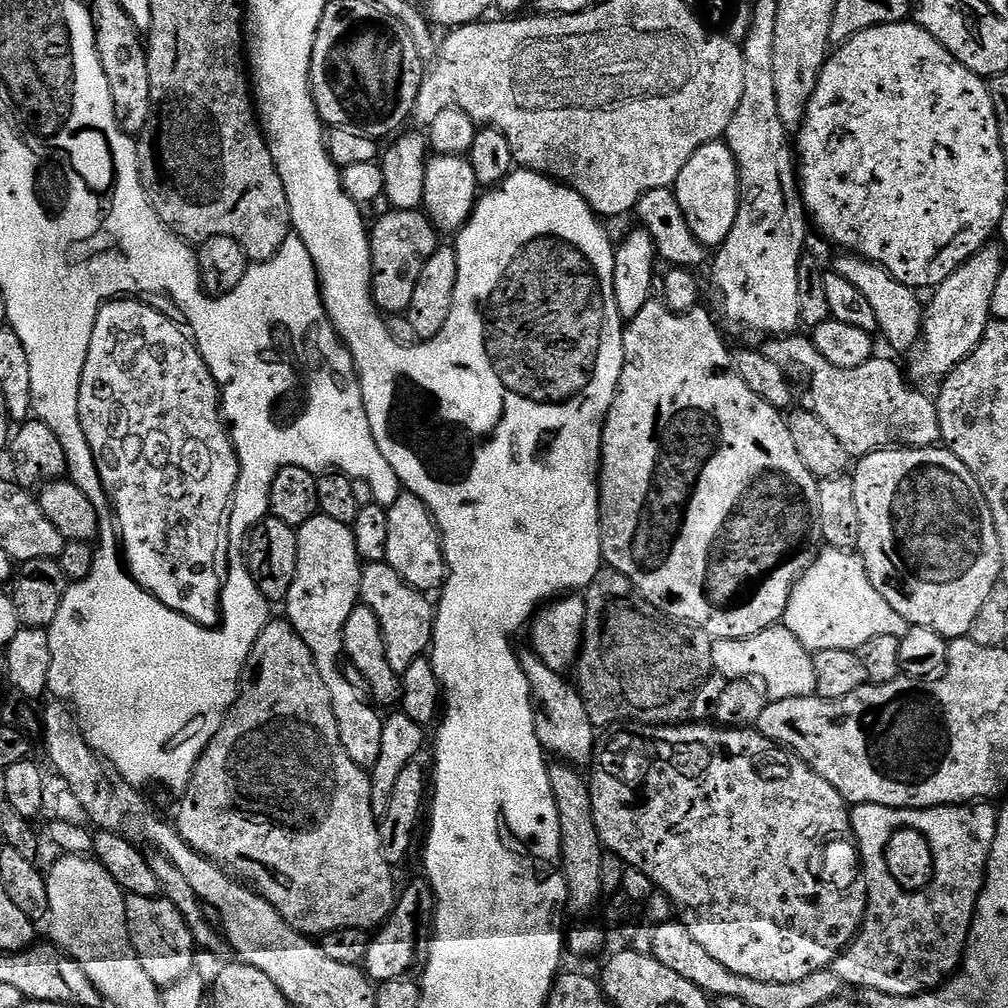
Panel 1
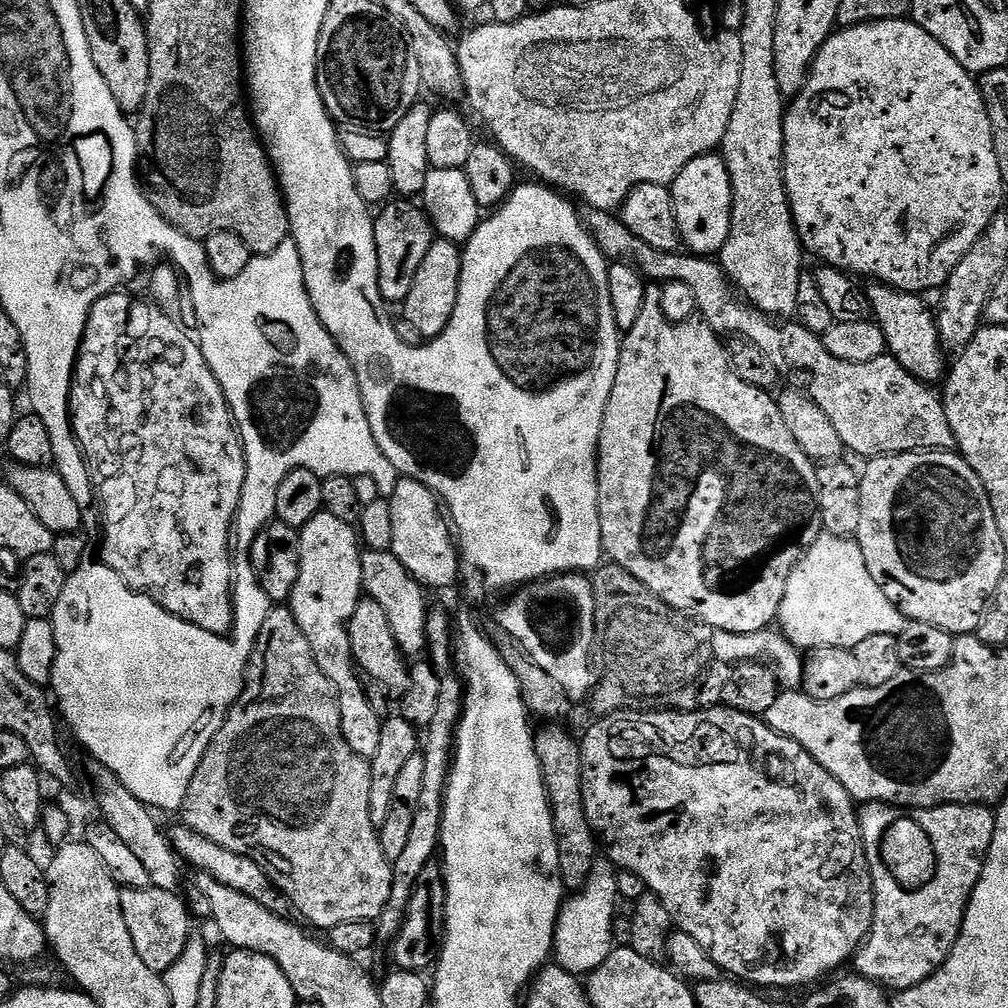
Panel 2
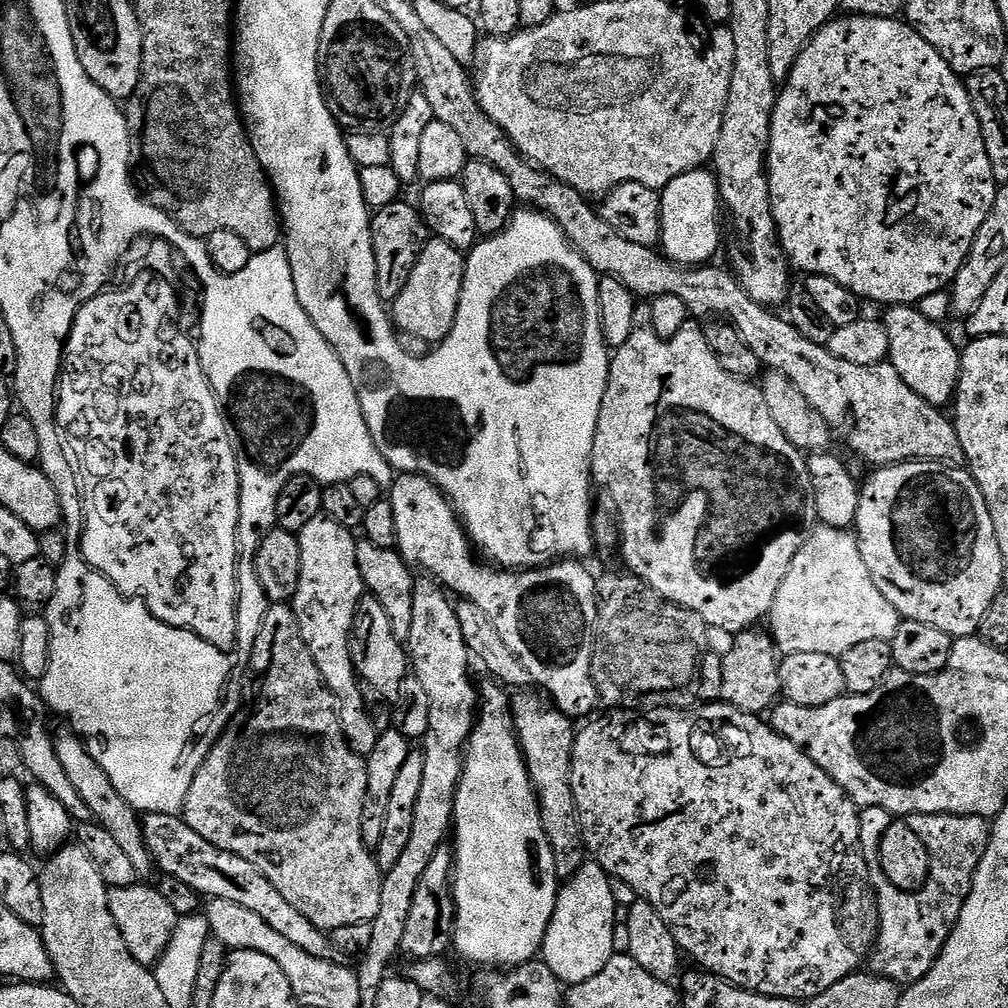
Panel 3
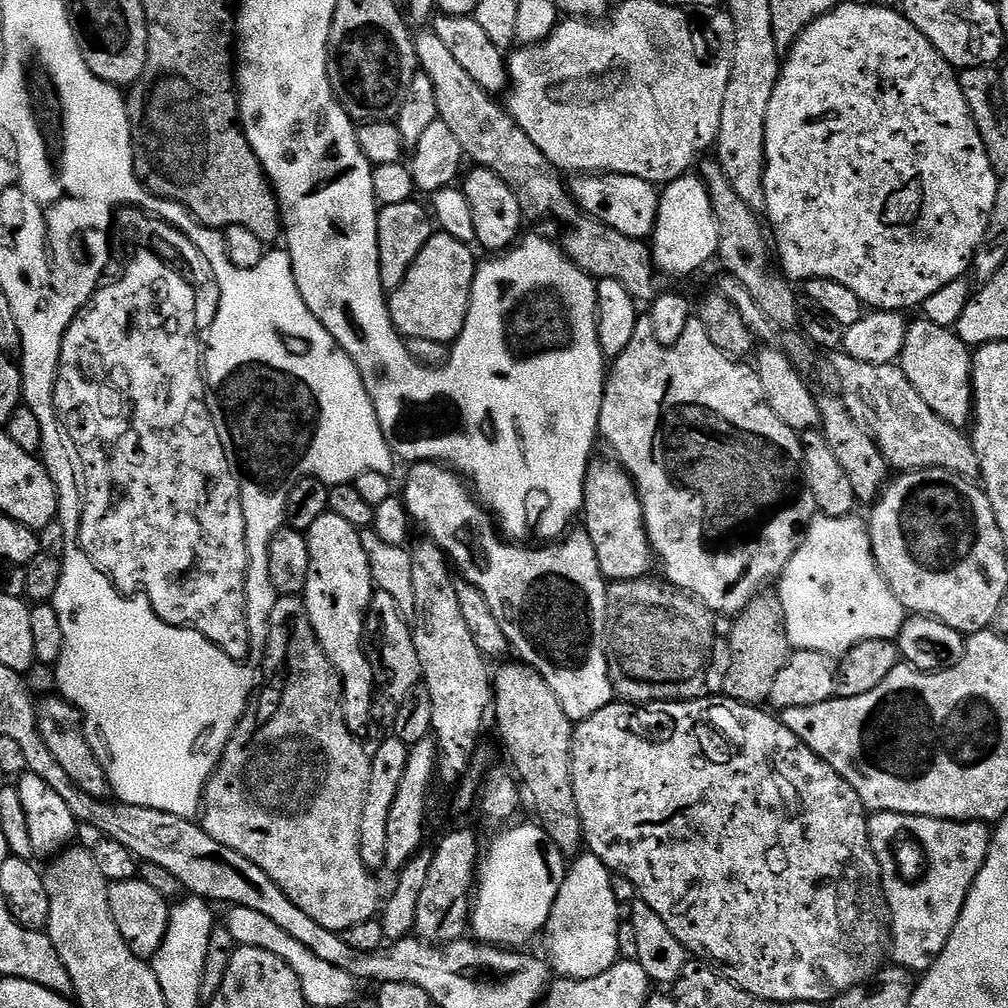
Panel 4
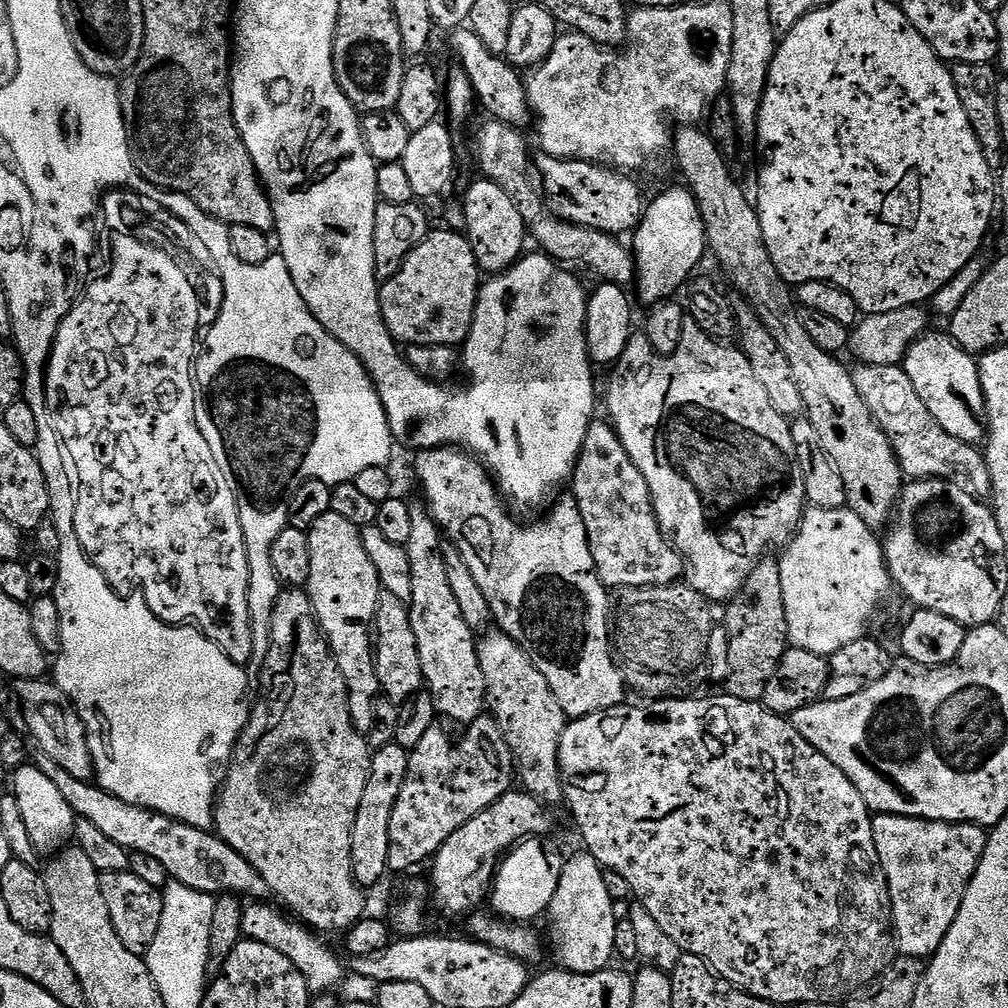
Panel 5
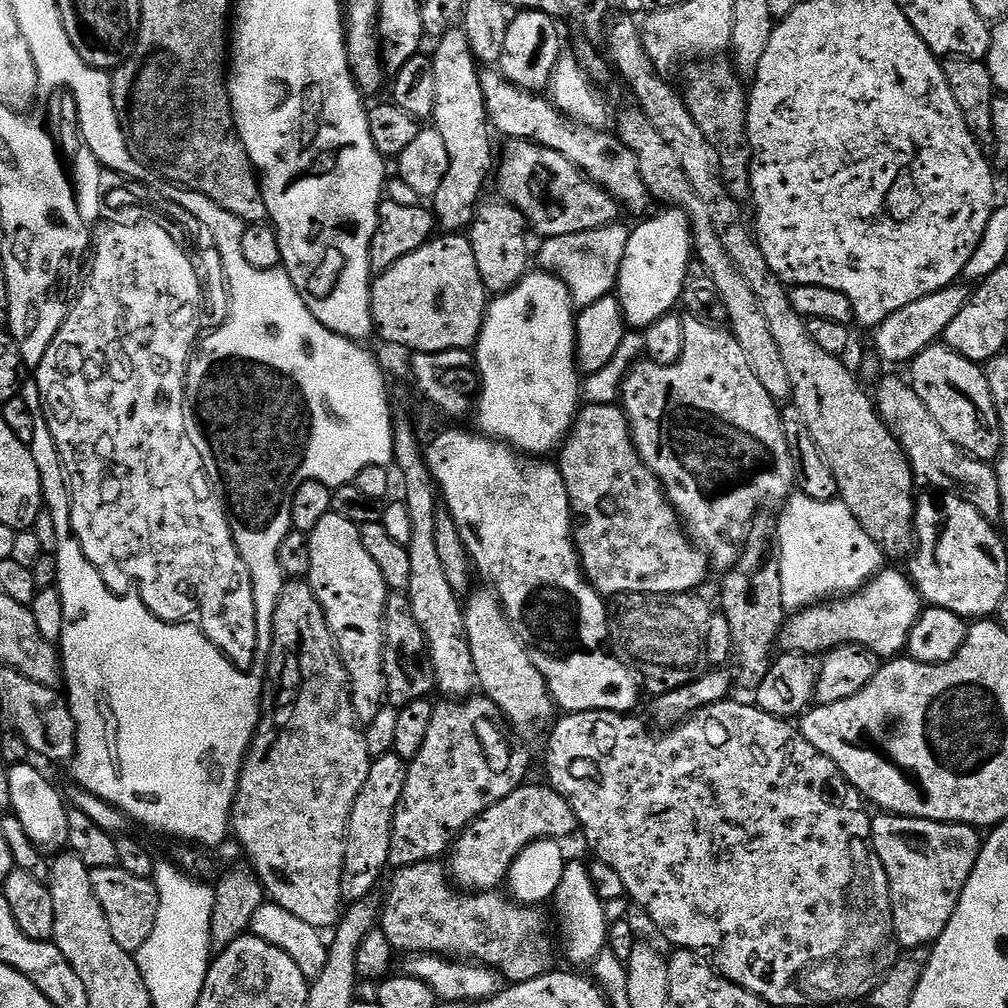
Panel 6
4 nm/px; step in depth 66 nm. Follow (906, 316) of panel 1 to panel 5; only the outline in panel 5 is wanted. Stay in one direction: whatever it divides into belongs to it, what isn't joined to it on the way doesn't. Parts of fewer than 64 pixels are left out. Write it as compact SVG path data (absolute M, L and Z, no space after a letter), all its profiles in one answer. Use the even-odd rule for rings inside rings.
M932 330L914 341L902 361L904 373L908 375L910 382L914 382L918 398L922 398L926 410L934 414L934 422L938 422L938 426L942 426L946 434L967 444L979 445L986 436L988 411L980 385L977 357L958 346L951 335L941 332Z

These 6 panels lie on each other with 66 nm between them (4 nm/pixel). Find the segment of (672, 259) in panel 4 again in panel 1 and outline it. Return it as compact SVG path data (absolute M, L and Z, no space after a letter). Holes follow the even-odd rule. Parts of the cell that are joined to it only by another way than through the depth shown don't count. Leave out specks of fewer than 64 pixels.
M727 143L707 144L698 149L682 166L674 185L676 201L698 242L705 249L715 250L734 230L734 218L740 209L740 171L736 169L736 159Z

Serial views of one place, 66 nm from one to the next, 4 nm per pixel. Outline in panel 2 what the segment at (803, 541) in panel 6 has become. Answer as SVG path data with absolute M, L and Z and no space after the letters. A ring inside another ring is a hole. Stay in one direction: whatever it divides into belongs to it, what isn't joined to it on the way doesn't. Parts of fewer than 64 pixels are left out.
M825 532L817 536L787 579L777 621L781 633L801 650L854 649L871 635L897 637L908 623L871 577L859 541Z

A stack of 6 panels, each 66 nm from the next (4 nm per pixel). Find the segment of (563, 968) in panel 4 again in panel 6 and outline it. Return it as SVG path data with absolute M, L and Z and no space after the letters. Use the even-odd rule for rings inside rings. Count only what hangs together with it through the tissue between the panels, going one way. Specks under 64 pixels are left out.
M567 861L564 866L562 881L559 883L558 890L552 899L553 905L556 904L556 912L560 920L560 928L558 924L558 930L562 932L562 942L560 946L562 954L574 964L585 964L585 966L595 963L597 957L601 955L608 943L608 930L610 927L610 921L605 918L604 901L600 895L594 890L594 884L592 880L591 869L585 864L580 862Z

